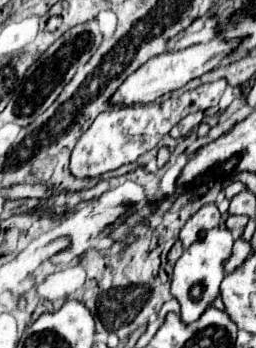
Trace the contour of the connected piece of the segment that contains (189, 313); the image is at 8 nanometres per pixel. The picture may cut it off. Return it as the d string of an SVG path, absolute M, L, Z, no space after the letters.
M214 227L202 231L200 241L192 243L184 251L184 255L176 261L174 275L172 275L172 295L180 303L184 323L196 321L204 313L204 309L218 297L218 287L220 281L224 279L224 261L232 255L232 245L234 245L232 233L228 229Z

